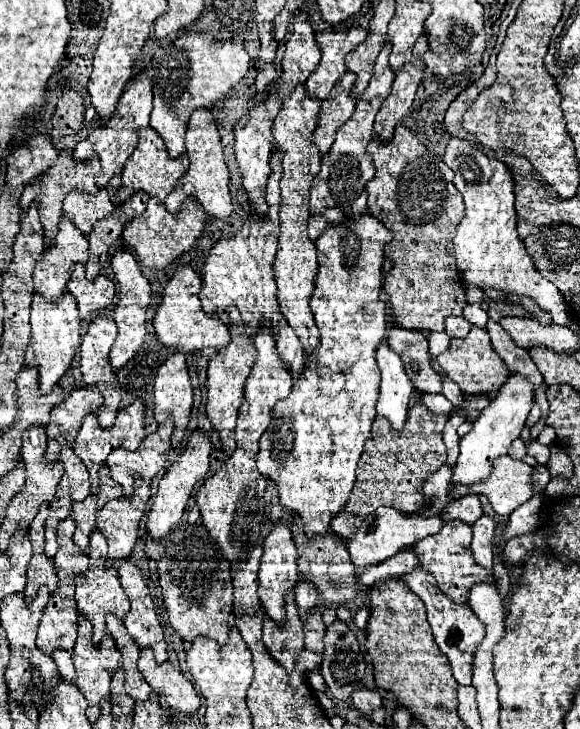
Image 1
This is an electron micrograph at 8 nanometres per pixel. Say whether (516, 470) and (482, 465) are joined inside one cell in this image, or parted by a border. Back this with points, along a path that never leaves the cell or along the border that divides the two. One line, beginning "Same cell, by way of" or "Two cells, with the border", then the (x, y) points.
Two cells, with the border (454, 489), (461, 486), (474, 486), (479, 482), (483, 482), (483, 480), (486, 480), (491, 475), (493, 462), (501, 456), (508, 455)

